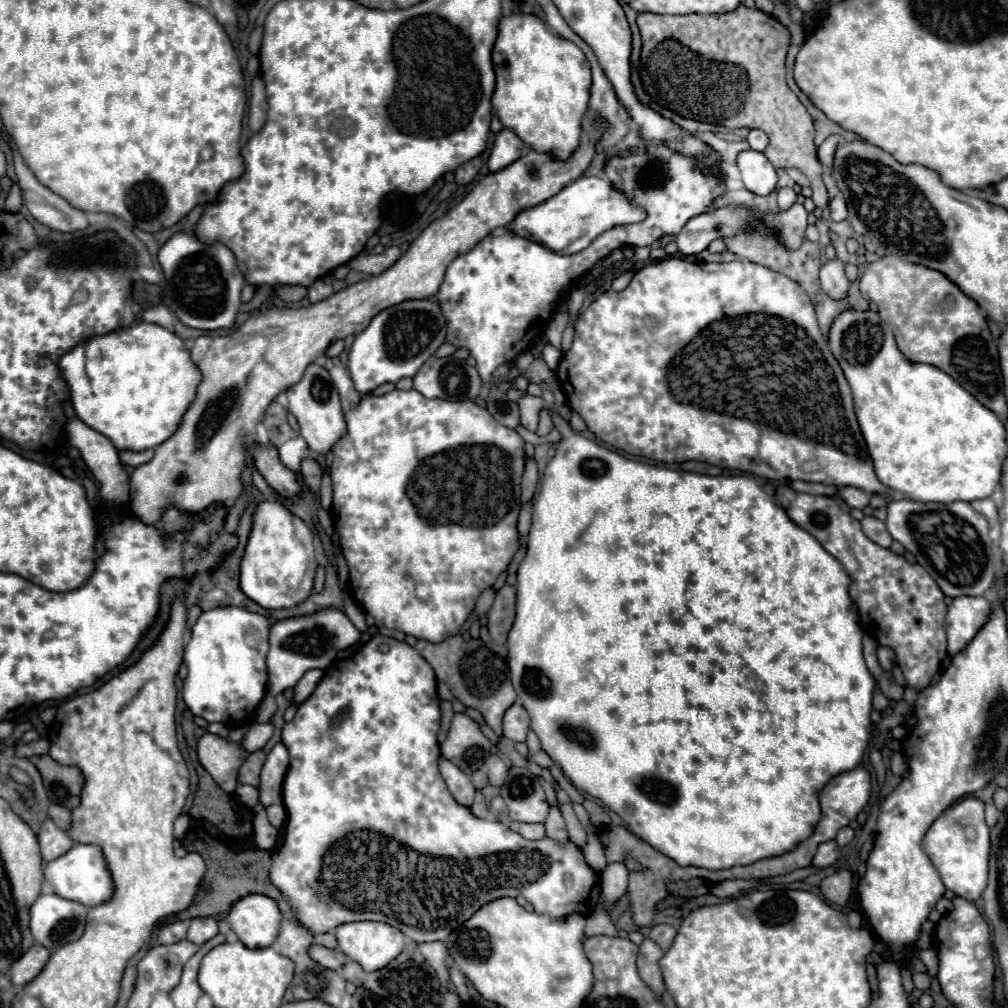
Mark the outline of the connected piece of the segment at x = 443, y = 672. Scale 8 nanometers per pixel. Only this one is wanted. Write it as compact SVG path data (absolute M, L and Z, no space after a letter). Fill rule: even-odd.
M460 634L448 636L438 644L432 644L428 640L418 640L414 648L434 668L436 678L450 686L454 698L460 700L464 706L482 712L486 724L498 736L502 736L502 716L508 710L508 706L512 706L512 702L516 700L506 660L500 654L496 654L490 648L490 644L484 644L482 640L464 640Z

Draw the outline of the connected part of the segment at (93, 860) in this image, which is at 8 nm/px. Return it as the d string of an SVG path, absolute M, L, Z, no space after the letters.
M74 844L64 856L48 862L44 868L44 878L48 886L62 898L84 902L90 908L108 902L114 894L114 882L108 870L108 862L100 846L92 846L92 844Z

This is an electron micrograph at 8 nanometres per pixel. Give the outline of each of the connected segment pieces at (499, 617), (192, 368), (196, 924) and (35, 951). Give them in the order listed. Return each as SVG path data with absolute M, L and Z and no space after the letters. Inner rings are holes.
M504 584L496 592L496 600L488 612L488 630L494 642L506 644L508 632L514 624L516 616L516 588L512 584Z
M138 322L128 328L120 328L108 336L92 338L78 344L74 350L60 358L62 378L70 386L72 404L78 418L92 426L96 432L112 440L118 450L146 450L156 448L160 442L168 440L180 426L184 412L196 396L196 388L202 380L198 366L192 362L190 352L184 348L184 340L174 332L150 324Z
M194 918L190 922L190 930L188 930L188 940L194 944L204 944L210 938L214 938L218 934L218 922L214 918Z
M34 944L20 960L16 960L12 964L12 970L10 970L12 972L12 982L16 986L24 986L24 984L32 982L44 970L50 954L52 952L48 948L44 948L40 944Z

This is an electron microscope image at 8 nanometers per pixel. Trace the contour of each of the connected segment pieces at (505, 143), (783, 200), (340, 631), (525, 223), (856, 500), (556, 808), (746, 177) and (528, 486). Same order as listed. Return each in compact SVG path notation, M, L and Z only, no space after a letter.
M504 128L502 132L498 132L490 160L488 160L490 172L498 172L498 170L510 166L512 162L516 162L522 156L522 152L520 152L522 148L524 148L522 140L512 130Z
M782 188L778 190L778 206L782 210L788 210L796 202L796 192L792 188Z
M320 610L312 616L290 618L274 622L270 628L270 650L268 650L268 682L270 694L276 696L286 688L294 688L296 682L312 668L326 670L338 652L350 648L360 640L360 632L340 610Z
M580 176L540 206L520 212L514 218L514 234L520 234L554 252L568 256L588 248L592 240L596 240L606 230L612 230L622 224L636 224L644 218L646 212L638 208L624 192L614 188L608 178Z
M840 488L838 494L850 508L858 508L858 510L868 506L868 500L870 500L870 496L860 488Z
M556 802L554 806L550 806L550 814L548 814L544 826L546 826L546 834L550 838L556 838L558 842L566 842L568 840L566 824L564 824L564 818L560 814L560 802Z
M746 150L738 154L738 168L742 172L744 186L760 196L768 196L778 182L776 168L768 162L768 158L762 152Z
M526 460L526 470L522 478L522 502L528 502L538 486L538 468L534 460Z

